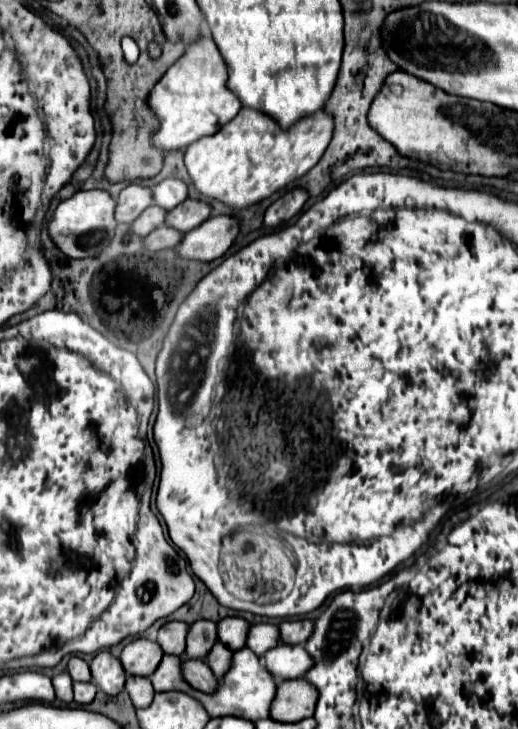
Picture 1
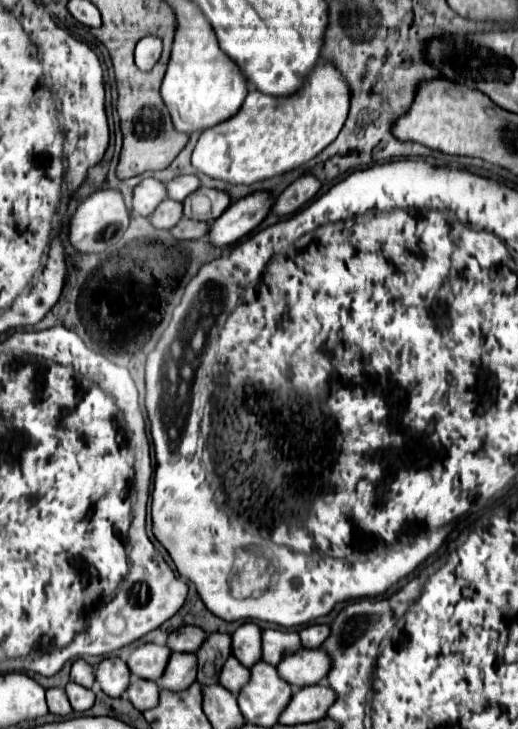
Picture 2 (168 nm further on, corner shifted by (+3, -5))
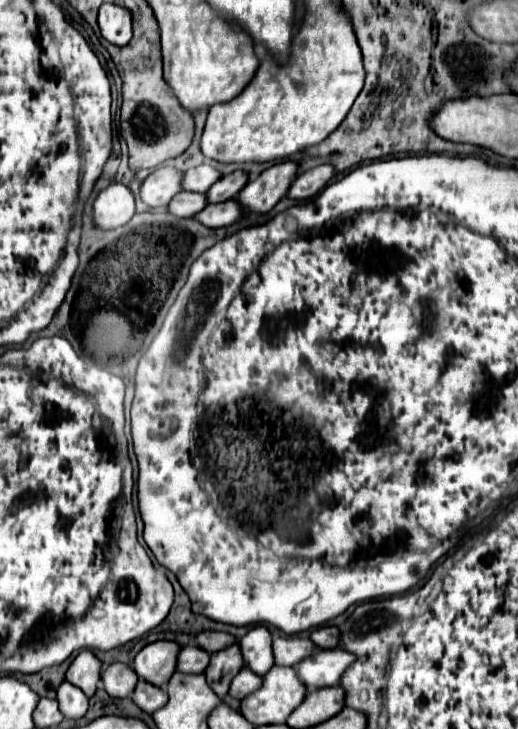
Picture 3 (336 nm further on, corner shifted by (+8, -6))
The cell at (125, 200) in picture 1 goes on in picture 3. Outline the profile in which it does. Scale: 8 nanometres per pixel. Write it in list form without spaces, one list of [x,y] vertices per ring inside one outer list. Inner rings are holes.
[[[157,168],[155,172],[151,172],[143,184],[141,184],[141,200],[149,206],[149,208],[161,208],[167,206],[167,202],[171,202],[171,198],[181,192],[181,178],[183,174],[175,168]]]

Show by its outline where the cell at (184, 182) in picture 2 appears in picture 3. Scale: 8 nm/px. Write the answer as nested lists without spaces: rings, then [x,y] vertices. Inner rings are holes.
[[[197,166],[197,168],[189,168],[183,174],[183,190],[189,192],[207,192],[215,182],[219,180],[217,170],[213,170],[211,166]]]

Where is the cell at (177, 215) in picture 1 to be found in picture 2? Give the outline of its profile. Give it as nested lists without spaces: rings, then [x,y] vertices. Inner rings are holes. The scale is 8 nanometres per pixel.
[[[200,187],[198,191],[194,191],[184,199],[184,217],[212,223],[226,211],[228,205],[230,205],[230,193]]]

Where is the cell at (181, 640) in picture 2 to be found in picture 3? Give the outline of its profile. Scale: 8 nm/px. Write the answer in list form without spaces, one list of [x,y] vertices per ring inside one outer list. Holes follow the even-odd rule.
[[[199,632],[199,634],[195,634],[195,644],[201,650],[207,650],[209,654],[215,650],[221,650],[223,646],[229,646],[233,642],[237,642],[237,640],[225,632]]]

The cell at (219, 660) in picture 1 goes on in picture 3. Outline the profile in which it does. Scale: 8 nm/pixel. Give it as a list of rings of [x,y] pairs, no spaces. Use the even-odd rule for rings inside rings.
[[[241,668],[239,674],[231,680],[229,696],[237,698],[237,700],[243,700],[247,694],[251,694],[259,688],[259,682],[261,682],[261,676],[257,676],[255,672],[251,672],[247,668]]]

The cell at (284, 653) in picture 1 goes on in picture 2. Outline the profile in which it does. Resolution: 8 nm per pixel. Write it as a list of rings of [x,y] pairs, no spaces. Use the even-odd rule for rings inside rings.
[[[300,649],[294,655],[288,655],[278,665],[278,673],[294,687],[316,685],[328,675],[328,665],[332,659],[324,649]]]

